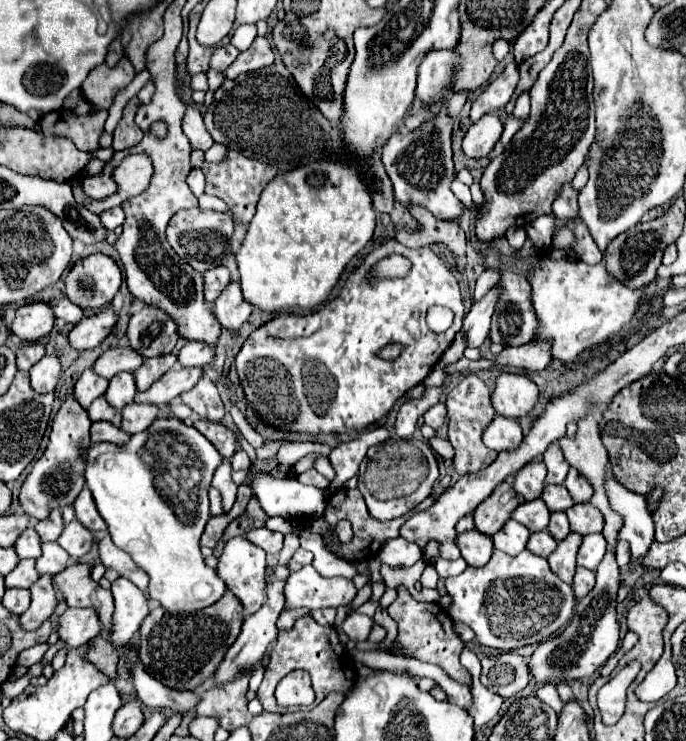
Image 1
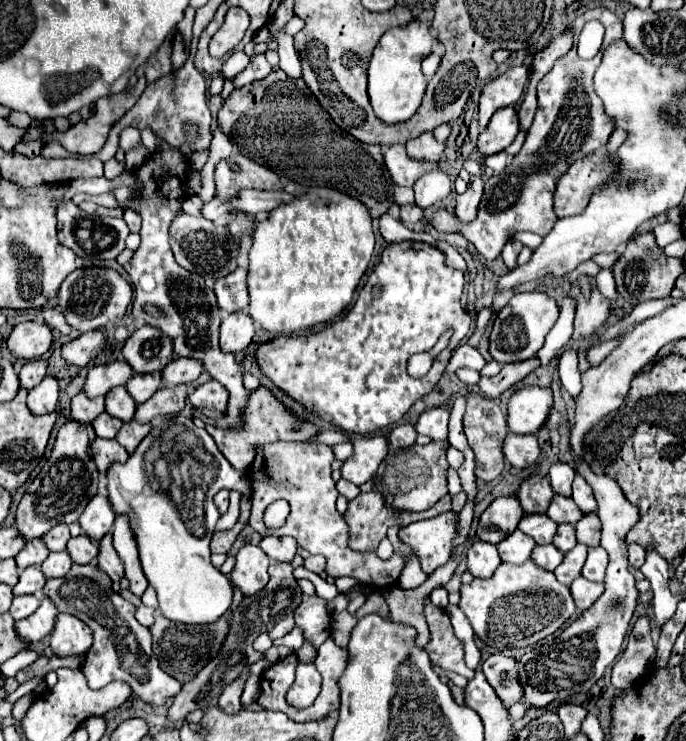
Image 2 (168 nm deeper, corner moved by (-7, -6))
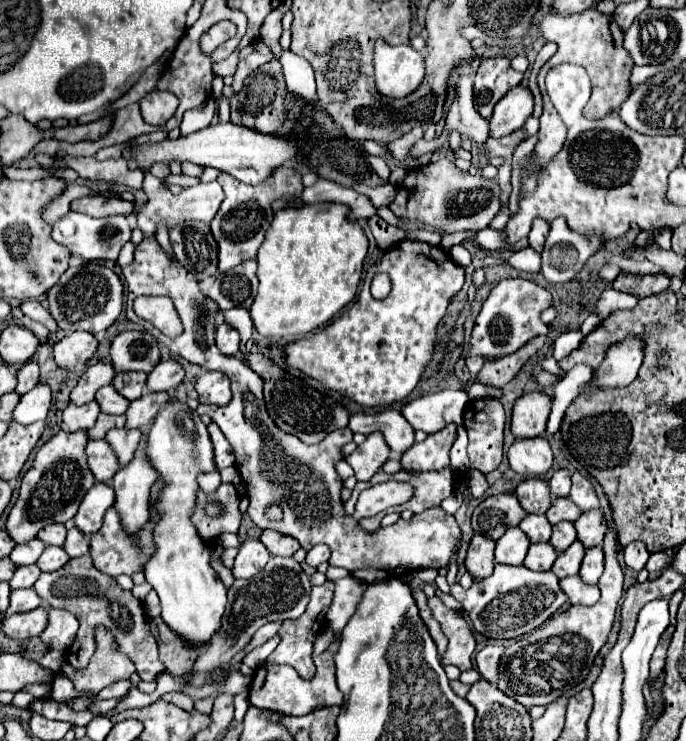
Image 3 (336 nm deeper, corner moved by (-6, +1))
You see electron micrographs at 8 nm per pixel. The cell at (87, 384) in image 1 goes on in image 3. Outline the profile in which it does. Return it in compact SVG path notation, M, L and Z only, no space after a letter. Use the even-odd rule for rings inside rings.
M95 401L87 403L87 405L69 405L65 411L63 411L63 429L73 433L73 431L89 431L95 421L97 421L97 415L99 415L99 405Z

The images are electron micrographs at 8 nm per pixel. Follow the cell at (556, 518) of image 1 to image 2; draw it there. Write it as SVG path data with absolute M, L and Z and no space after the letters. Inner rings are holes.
M560 524L558 532L554 536L554 546L562 552L568 552L576 546L576 534L574 534L574 526L572 524Z

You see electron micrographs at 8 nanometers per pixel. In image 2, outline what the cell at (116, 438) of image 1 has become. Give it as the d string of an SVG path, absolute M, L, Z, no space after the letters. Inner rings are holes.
M96 438L92 442L92 458L98 466L100 472L106 472L106 468L112 462L126 462L130 458L130 454L126 452L124 446L118 444L118 440L104 440L104 438Z

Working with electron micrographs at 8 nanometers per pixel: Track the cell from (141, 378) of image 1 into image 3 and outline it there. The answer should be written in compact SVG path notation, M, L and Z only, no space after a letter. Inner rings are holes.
M131 371L131 373L117 373L113 379L113 387L119 395L123 395L129 401L135 401L143 395L147 383L147 373Z

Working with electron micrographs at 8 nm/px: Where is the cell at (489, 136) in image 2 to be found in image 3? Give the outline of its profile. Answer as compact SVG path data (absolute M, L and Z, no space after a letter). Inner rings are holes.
M517 85L495 105L495 113L491 117L491 137L503 137L523 127L525 121L533 113L533 97L531 91L523 85Z

